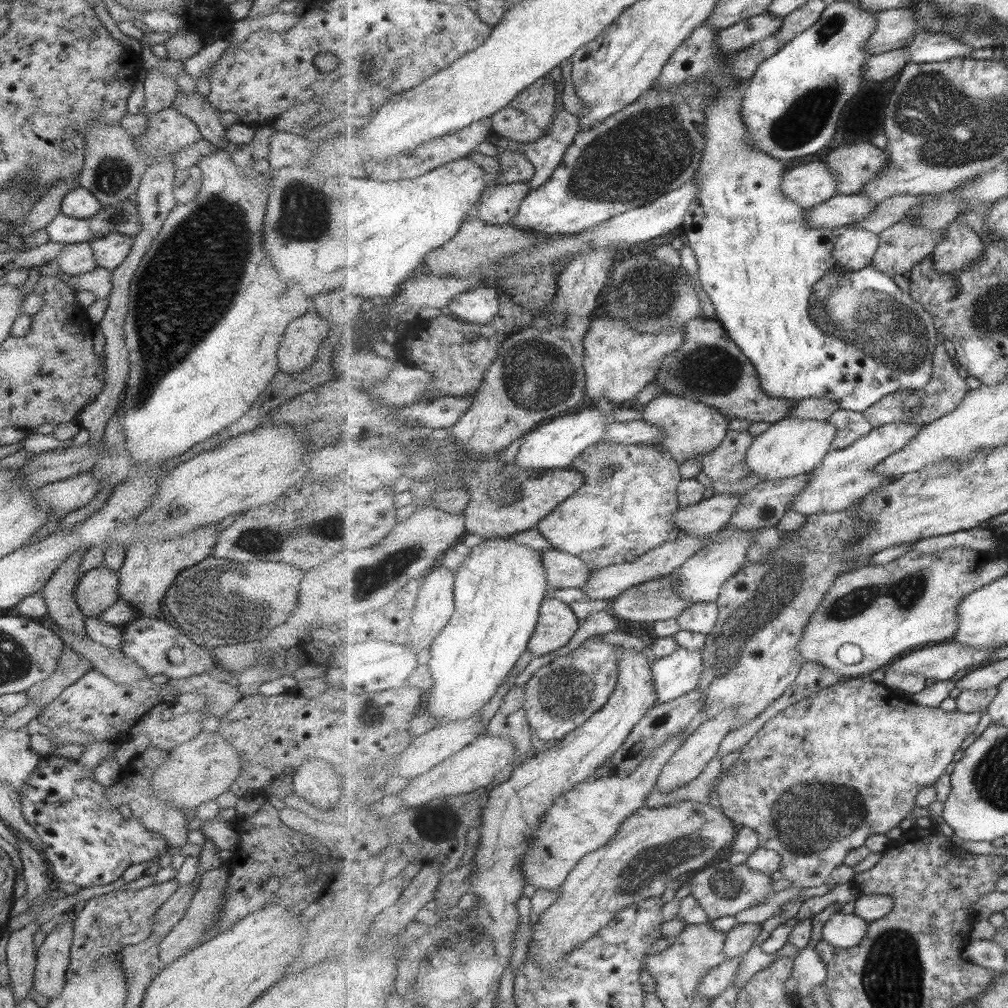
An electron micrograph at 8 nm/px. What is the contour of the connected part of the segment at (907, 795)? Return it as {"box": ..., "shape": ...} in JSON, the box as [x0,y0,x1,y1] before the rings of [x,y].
{"box":[713,676,989,888],"shape":[[[864,676],[862,678],[854,678],[836,683],[834,686],[822,689],[814,693],[810,698],[800,701],[789,706],[780,714],[764,725],[764,728],[748,743],[744,748],[740,757],[729,768],[728,775],[721,776],[715,781],[713,790],[720,794],[724,812],[728,817],[732,817],[735,823],[740,827],[749,827],[758,832],[761,841],[761,847],[778,852],[783,859],[782,871],[785,872],[785,879],[792,883],[792,886],[802,888],[819,888],[831,884],[833,882],[832,874],[838,866],[845,864],[848,856],[853,851],[863,848],[871,836],[880,834],[888,834],[890,830],[900,827],[900,824],[912,815],[912,811],[916,808],[916,800],[918,794],[926,788],[926,786],[935,785],[946,772],[948,768],[958,762],[962,755],[962,747],[964,740],[968,736],[972,736],[978,730],[978,724],[982,722],[984,714],[989,709],[980,712],[962,712],[960,710],[948,712],[942,707],[930,708],[922,706],[918,703],[906,702],[898,700],[896,704],[896,696],[894,690],[890,690],[886,684],[872,681]]]}

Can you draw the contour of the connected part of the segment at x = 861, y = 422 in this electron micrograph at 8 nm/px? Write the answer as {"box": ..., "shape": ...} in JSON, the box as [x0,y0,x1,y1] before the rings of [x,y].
{"box":[827,410,875,450],"shape":[[[838,410],[827,422],[838,426],[834,450],[852,446],[875,429],[874,425],[866,419],[864,413],[853,412],[852,410]]]}

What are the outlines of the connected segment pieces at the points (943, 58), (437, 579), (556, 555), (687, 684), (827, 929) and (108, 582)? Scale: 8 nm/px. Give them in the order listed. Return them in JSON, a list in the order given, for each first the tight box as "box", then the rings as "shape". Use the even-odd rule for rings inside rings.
[{"box":[905,31,976,64],"shape":[[[922,31],[922,34],[916,35],[905,49],[910,50],[912,62],[926,64],[941,63],[964,57],[976,48],[972,44],[966,44],[962,40],[952,38],[950,34]]]},{"box":[409,566,458,650],"shape":[[[444,566],[436,568],[434,572],[428,575],[424,581],[422,592],[420,593],[418,607],[411,619],[409,630],[412,634],[412,641],[409,646],[414,650],[424,650],[430,648],[433,642],[444,631],[444,628],[449,626],[457,609],[456,600],[456,581],[458,574],[452,572],[450,568]]]},{"box":[542,548,594,589],"shape":[[[552,548],[542,551],[542,558],[544,558],[544,564],[548,568],[551,589],[582,589],[594,573],[586,560],[558,549]]]},{"box":[654,647,704,705],"shape":[[[684,647],[672,656],[656,660],[654,674],[658,686],[658,705],[698,689],[704,669],[704,651],[692,652]]]},{"box":[823,912,871,949],"shape":[[[856,912],[851,914],[835,913],[828,920],[823,929],[823,938],[837,948],[852,949],[861,945],[868,936],[871,922],[858,916]]]},{"box":[74,563,121,618],"shape":[[[101,563],[80,576],[74,596],[85,618],[98,617],[121,598],[119,572]]]}]

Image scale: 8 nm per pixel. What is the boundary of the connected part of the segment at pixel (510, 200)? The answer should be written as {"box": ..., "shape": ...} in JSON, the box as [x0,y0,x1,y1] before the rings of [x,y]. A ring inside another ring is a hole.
{"box":[480,182,532,224],"shape":[[[528,182],[500,183],[488,186],[480,206],[481,220],[488,224],[508,224],[520,214],[522,204],[532,192]]]}

